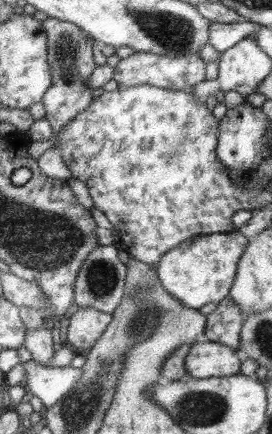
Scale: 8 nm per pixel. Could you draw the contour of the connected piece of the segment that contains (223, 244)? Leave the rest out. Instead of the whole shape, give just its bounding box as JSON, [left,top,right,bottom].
[156,232,249,309]

